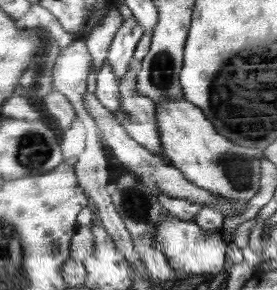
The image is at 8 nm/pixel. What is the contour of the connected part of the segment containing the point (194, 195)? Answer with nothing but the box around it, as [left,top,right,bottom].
[85,91,244,218]

